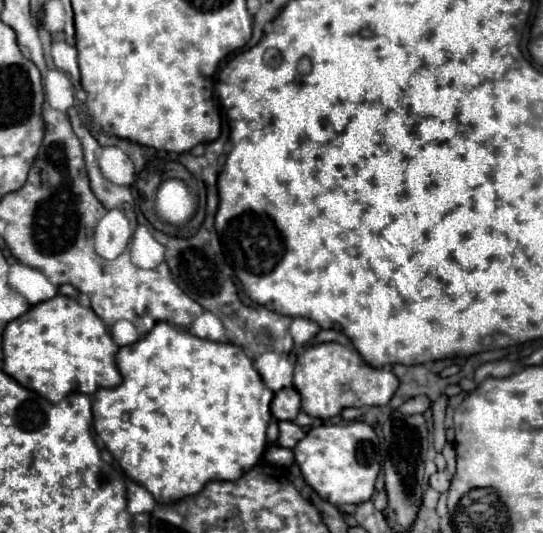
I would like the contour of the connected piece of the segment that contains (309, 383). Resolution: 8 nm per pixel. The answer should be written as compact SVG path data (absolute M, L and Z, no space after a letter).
M338 342L308 346L298 356L294 368L294 388L300 392L302 410L322 420L338 416L348 406L386 406L398 386L400 382L394 372L370 368L354 348L342 346Z

